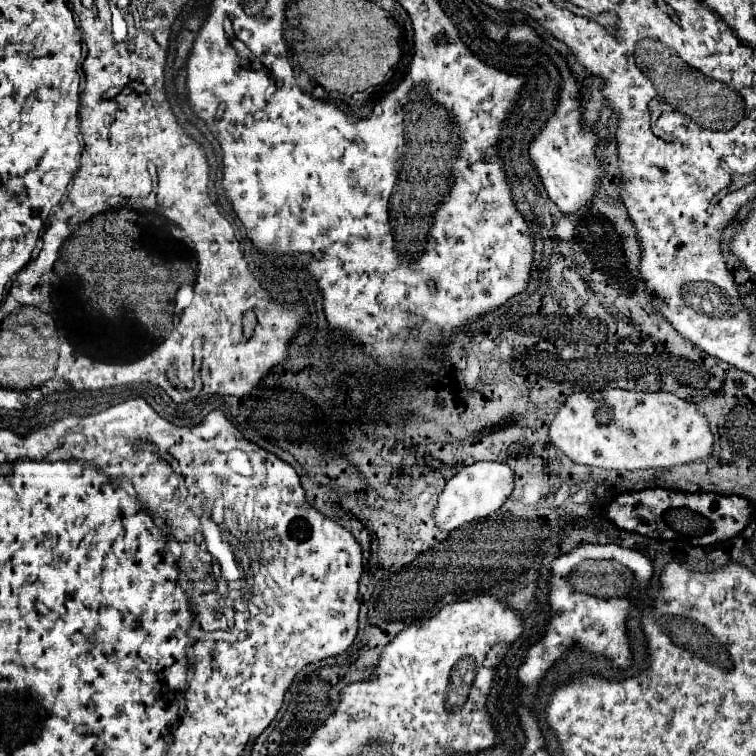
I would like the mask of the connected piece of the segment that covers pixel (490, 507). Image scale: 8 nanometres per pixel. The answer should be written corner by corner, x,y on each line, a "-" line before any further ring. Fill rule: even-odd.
474,462
472,466
462,468
454,478
448,480
446,488
438,498
438,506
434,510
434,522
438,528
450,532
466,522
480,520
496,512
506,498
514,490
514,474
508,464
502,462

